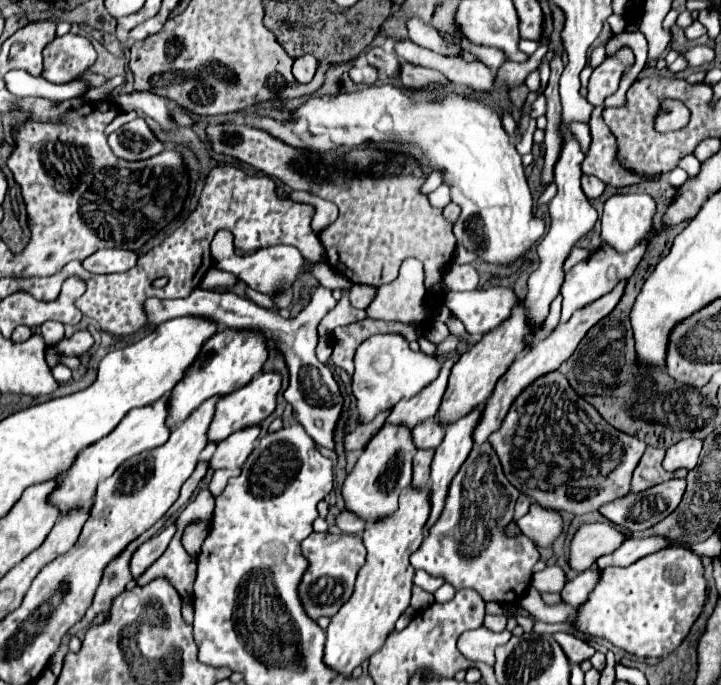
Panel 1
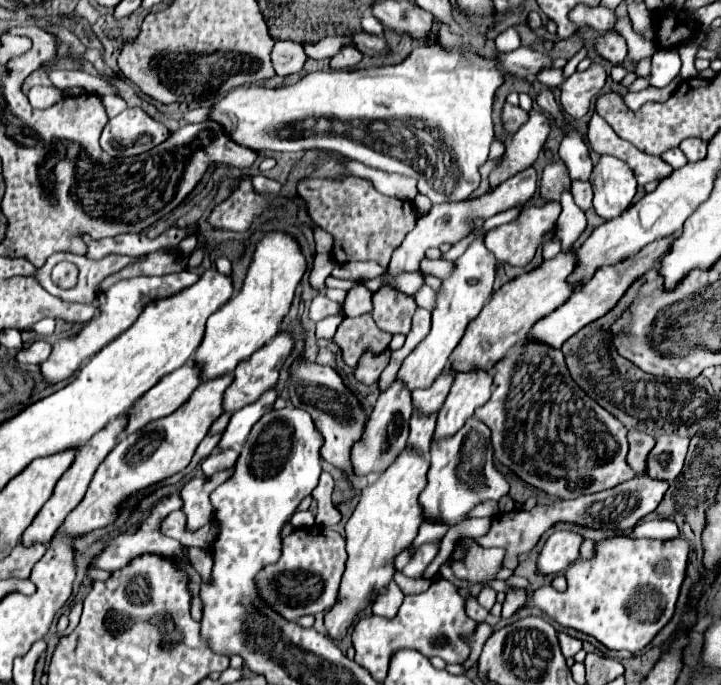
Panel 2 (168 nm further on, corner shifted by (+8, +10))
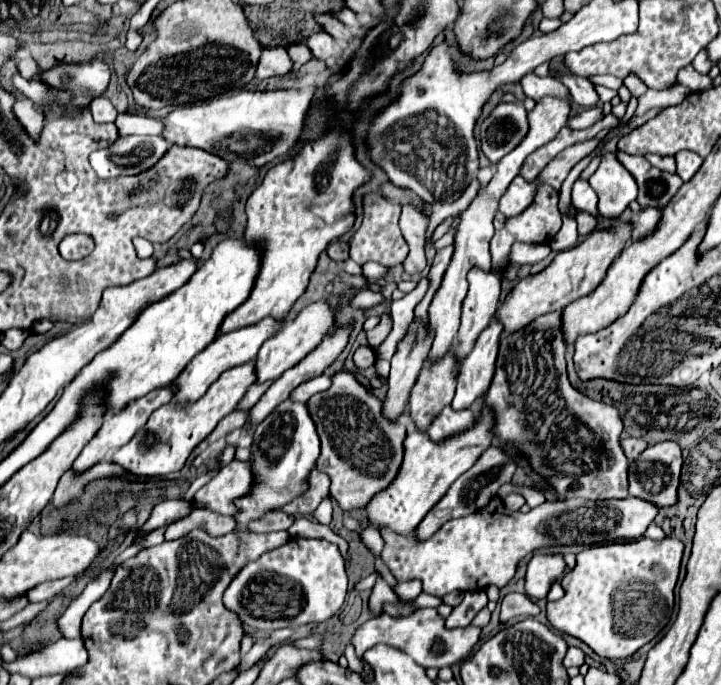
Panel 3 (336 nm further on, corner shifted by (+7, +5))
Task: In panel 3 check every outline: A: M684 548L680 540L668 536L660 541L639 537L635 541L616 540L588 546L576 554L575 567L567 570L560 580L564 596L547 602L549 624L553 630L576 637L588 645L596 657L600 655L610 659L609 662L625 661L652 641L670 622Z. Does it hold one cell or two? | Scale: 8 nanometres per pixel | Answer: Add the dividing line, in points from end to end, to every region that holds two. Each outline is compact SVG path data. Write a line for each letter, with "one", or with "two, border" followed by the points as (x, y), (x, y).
A: one

